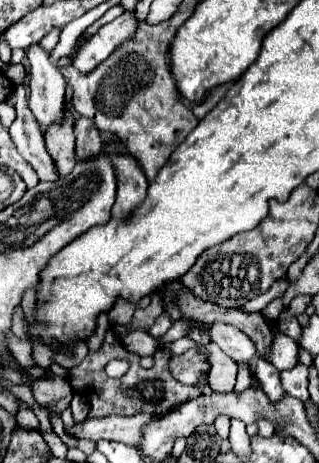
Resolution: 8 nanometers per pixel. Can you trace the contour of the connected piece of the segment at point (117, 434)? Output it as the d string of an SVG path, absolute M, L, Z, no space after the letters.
M135 414L135 416L107 416L107 418L87 418L83 424L73 424L69 434L73 438L85 440L115 440L127 446L135 446L141 440L141 428L149 424L155 416Z

